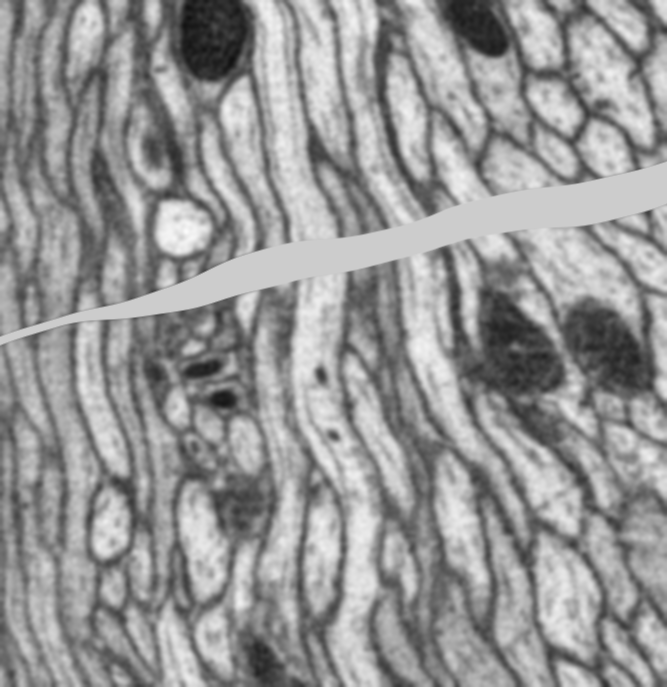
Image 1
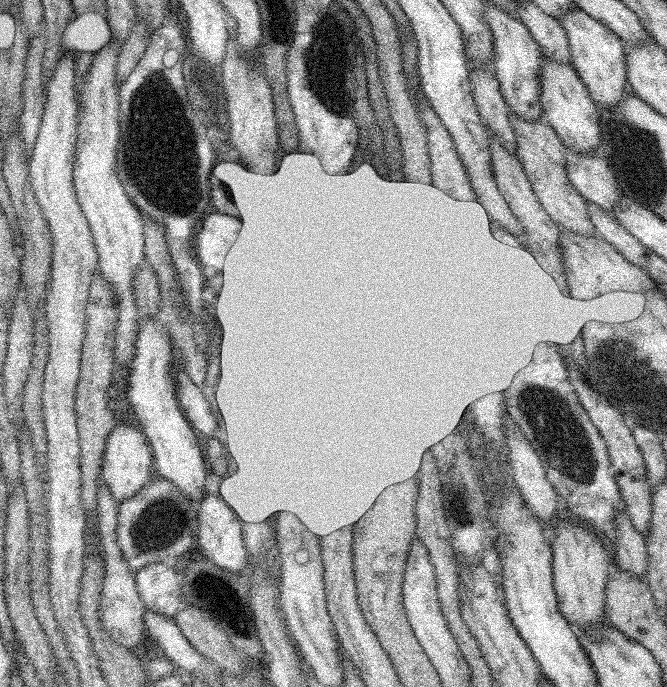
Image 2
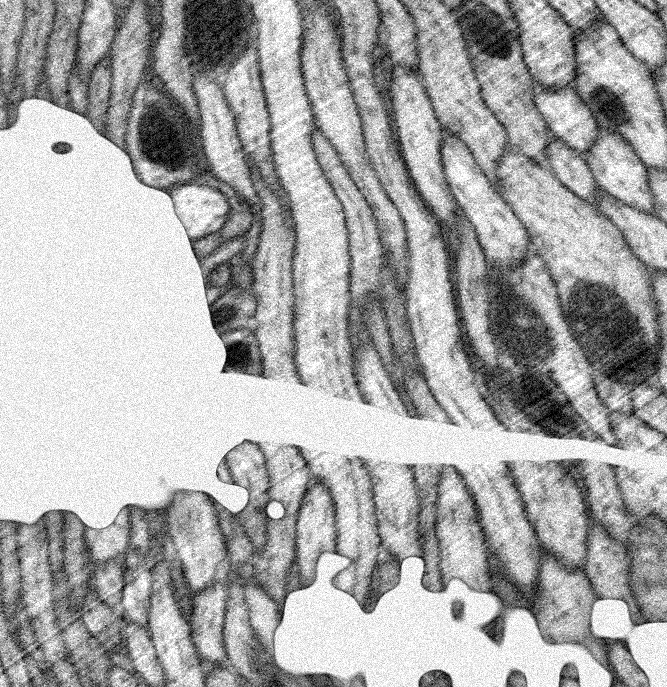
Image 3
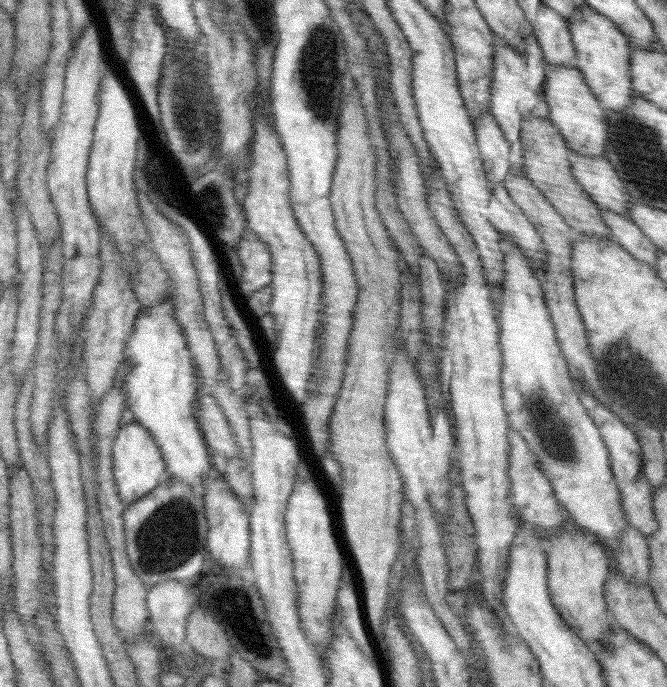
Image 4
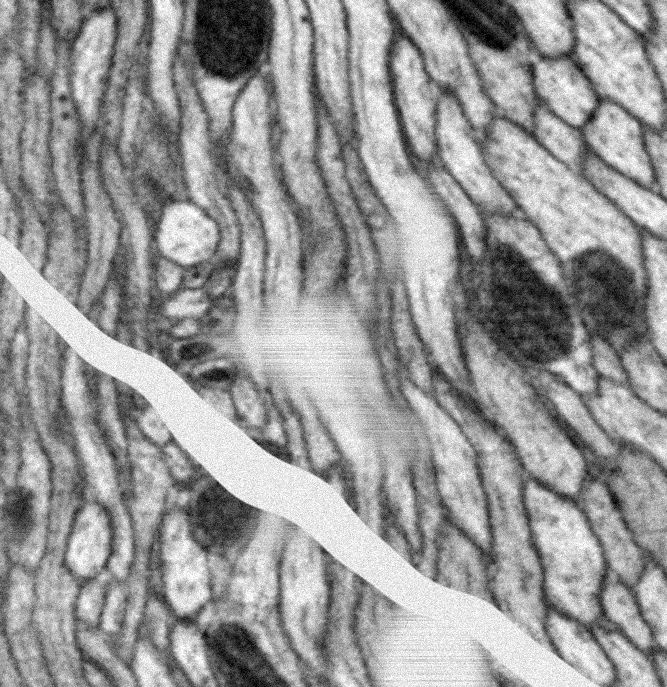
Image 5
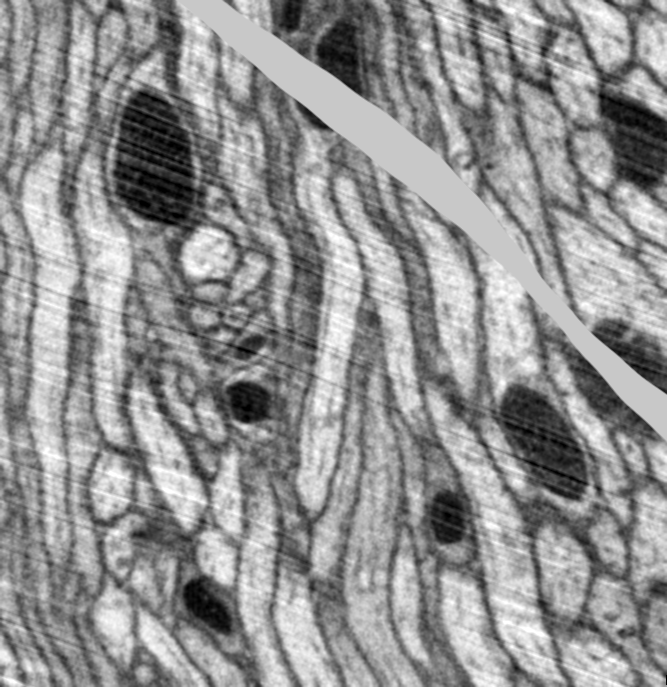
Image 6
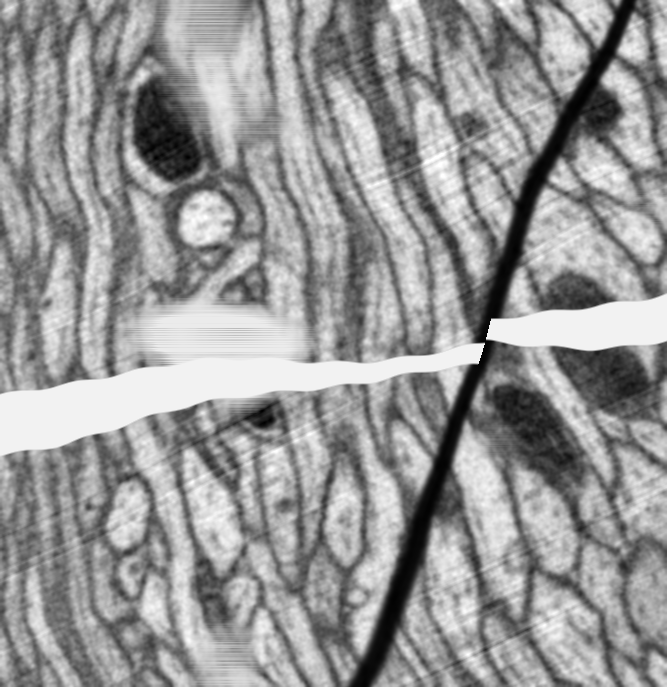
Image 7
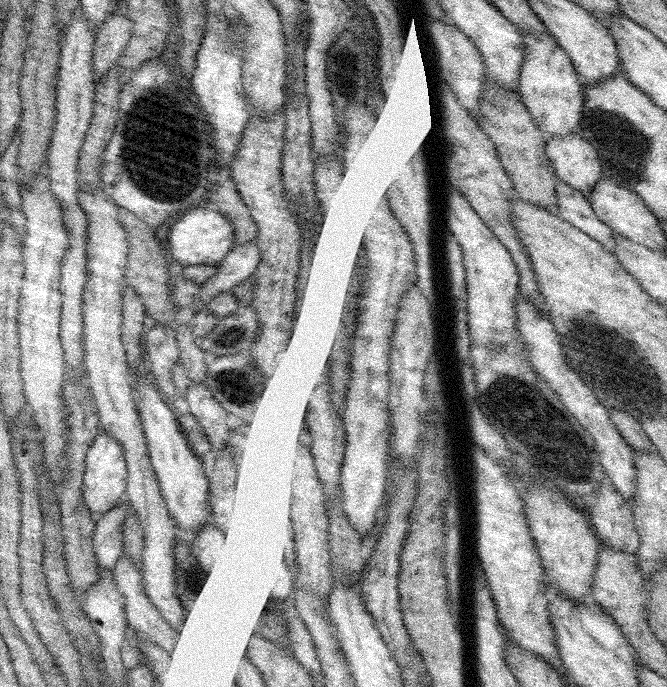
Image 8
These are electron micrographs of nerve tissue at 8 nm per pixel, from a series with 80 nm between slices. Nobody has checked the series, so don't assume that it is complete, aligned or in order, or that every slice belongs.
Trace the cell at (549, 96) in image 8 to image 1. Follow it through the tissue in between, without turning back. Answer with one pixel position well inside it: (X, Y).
(538, 31)

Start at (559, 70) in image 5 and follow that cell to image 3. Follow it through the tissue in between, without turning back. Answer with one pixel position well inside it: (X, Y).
(567, 117)

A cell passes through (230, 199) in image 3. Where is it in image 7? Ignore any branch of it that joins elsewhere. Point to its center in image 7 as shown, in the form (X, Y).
(250, 224)

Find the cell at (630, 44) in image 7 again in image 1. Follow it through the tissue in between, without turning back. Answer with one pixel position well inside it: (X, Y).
(627, 21)

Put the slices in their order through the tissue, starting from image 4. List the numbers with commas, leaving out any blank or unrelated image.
4, 2, 6, 8, 7, 3, 1, 5

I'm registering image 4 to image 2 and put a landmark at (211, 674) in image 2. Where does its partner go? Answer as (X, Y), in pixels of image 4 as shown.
(217, 685)

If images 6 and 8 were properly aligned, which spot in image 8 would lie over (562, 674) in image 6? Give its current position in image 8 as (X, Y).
(570, 666)

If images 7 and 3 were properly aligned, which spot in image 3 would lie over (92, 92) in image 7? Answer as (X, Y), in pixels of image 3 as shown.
(92, 106)

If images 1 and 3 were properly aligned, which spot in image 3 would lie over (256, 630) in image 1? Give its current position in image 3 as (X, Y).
(248, 628)

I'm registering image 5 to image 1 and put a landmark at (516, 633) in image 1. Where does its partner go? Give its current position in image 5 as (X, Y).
(525, 608)

